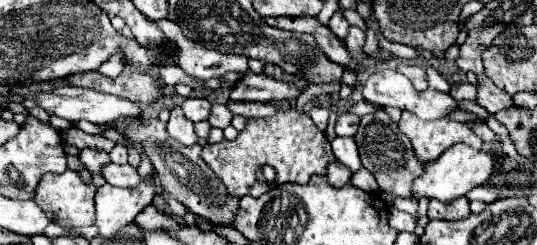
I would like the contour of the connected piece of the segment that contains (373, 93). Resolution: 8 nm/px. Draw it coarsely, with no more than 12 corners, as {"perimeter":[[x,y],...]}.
{"perimeter":[[392,68],[364,82],[364,98],[382,108],[438,120],[458,110],[448,94],[414,90]]}

